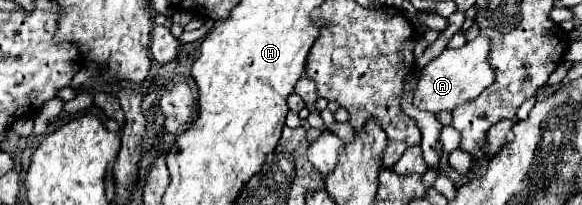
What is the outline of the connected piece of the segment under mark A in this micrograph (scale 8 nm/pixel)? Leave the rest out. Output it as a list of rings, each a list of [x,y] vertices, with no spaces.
[[[477,36],[473,42],[467,42],[459,50],[445,48],[419,72],[419,84],[413,92],[413,104],[419,110],[437,114],[437,112],[453,112],[457,106],[477,98],[495,80],[493,68],[489,64],[489,50],[491,44],[489,38],[485,36]]]

